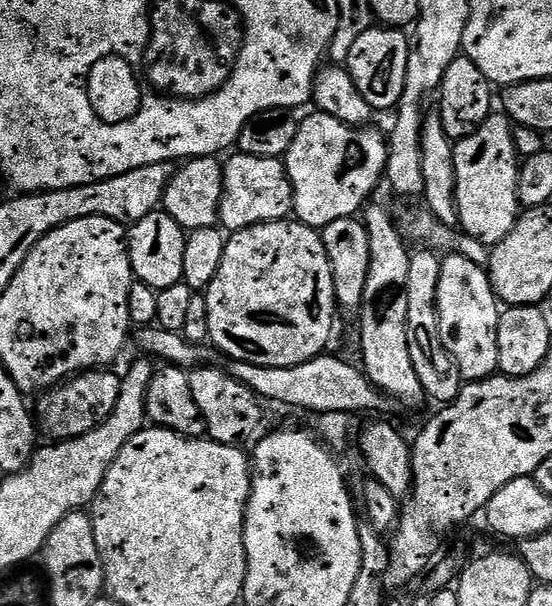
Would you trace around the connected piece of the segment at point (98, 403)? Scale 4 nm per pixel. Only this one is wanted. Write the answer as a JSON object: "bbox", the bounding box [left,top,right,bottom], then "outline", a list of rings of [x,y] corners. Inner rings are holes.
{"bbox":[35,370,122,441],"outline":[[[111,370],[86,371],[65,383],[60,383],[40,395],[35,416],[38,427],[54,441],[66,441],[84,435],[112,414],[117,396],[120,395],[122,379]]]}

